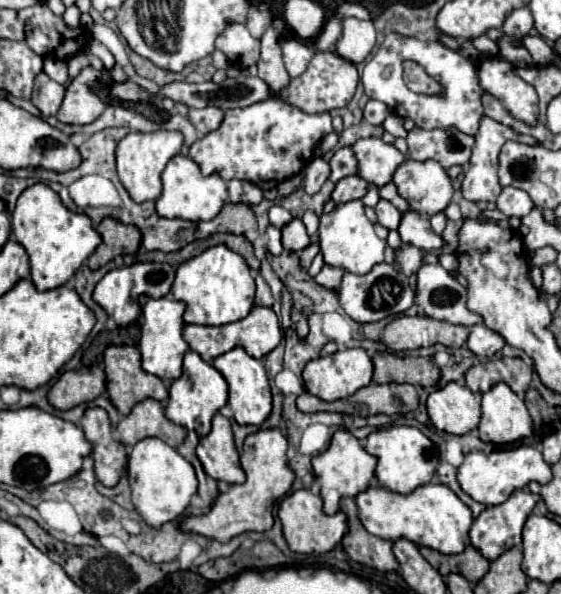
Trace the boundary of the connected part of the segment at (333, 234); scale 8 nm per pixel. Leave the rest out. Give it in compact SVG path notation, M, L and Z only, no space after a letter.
M361 199L341 203L331 213L325 213L321 217L319 245L321 245L321 253L323 253L327 265L341 267L355 275L367 275L377 263L393 263L395 261L395 253L387 245L387 241L383 241L375 235L373 223L367 219Z

